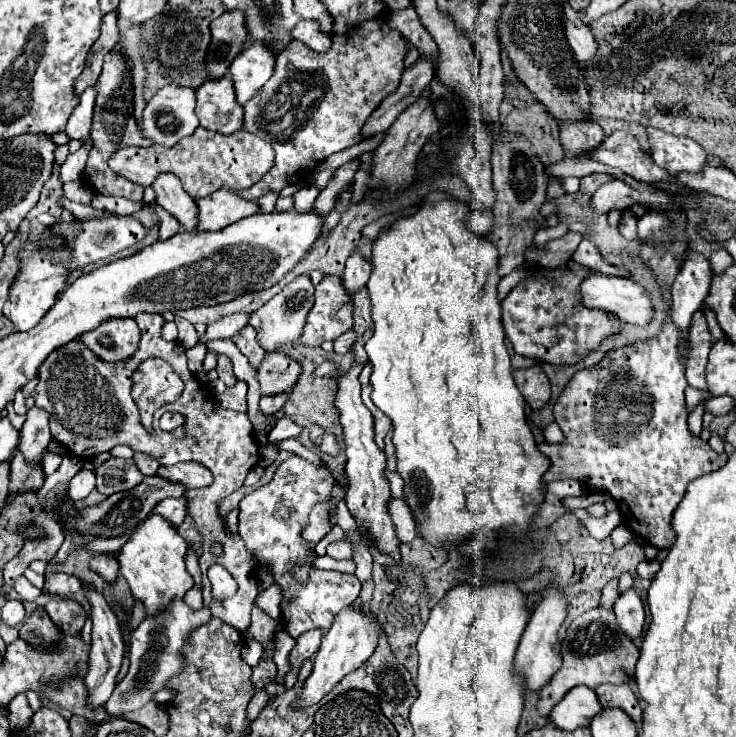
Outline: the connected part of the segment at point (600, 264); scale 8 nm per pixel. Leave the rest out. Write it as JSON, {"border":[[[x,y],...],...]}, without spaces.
{"border":[[[583,239],[579,243],[579,253],[573,253],[571,257],[573,263],[581,263],[583,267],[589,267],[593,271],[601,271],[601,273],[607,273],[607,275],[617,275],[617,277],[631,277],[629,271],[625,269],[619,269],[611,263],[605,261],[603,253],[589,241],[589,239]]]}

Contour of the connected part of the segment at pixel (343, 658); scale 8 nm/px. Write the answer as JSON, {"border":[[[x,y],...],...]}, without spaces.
{"border":[[[345,607],[343,611],[339,611],[331,629],[321,639],[319,653],[315,655],[315,661],[313,661],[313,671],[305,679],[297,699],[291,703],[293,709],[303,709],[303,707],[311,707],[311,705],[319,703],[345,675],[349,675],[351,671],[361,667],[371,657],[371,653],[377,645],[377,635],[383,633],[381,625],[377,621],[373,621],[371,617],[373,617],[371,613],[355,611],[353,607]]]}

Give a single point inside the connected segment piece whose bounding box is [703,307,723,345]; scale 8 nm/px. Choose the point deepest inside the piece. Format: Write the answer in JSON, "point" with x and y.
{"point":[716,334]}

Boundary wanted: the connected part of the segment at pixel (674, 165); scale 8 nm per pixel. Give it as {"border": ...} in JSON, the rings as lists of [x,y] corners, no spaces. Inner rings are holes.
{"border":[[[647,127],[649,145],[653,161],[669,171],[669,175],[677,173],[699,173],[707,163],[707,151],[699,143],[689,137],[679,137],[673,133],[665,133],[661,129]]]}

